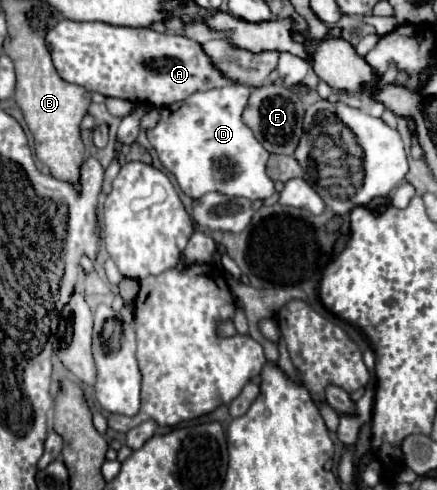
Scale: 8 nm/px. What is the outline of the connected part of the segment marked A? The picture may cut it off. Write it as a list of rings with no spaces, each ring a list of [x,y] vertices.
[[[63,19],[47,33],[45,41],[55,69],[65,81],[131,103],[139,101],[167,107],[187,99],[191,93],[235,83],[215,69],[213,61],[203,53],[203,47],[197,41],[185,35],[157,33],[149,27],[117,27],[99,21],[79,23]]]

